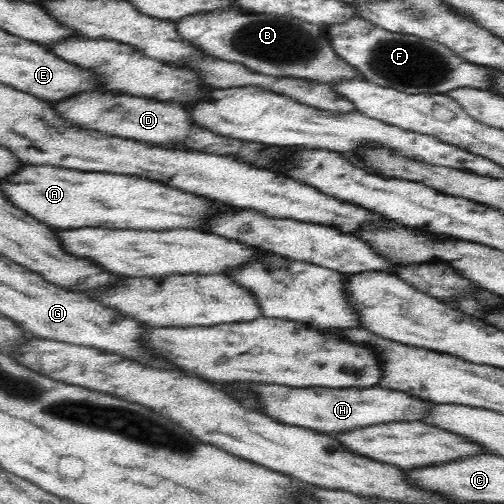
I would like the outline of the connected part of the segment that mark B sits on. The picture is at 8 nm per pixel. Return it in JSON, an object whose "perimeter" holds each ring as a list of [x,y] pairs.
{"perimeter":[[[217,11],[208,15],[195,15],[185,18],[185,20],[176,24],[182,38],[188,40],[206,56],[242,64],[242,66],[258,72],[260,75],[306,80],[308,83],[320,83],[330,88],[338,87],[343,83],[350,83],[359,77],[362,78],[361,72],[356,67],[348,64],[334,51],[326,29],[305,21],[298,21],[293,17],[285,18],[279,15],[257,13],[242,15],[236,13],[236,11],[229,11],[228,13]]]}

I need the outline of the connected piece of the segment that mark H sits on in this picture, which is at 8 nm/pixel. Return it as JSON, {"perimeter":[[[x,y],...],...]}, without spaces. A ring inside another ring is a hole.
{"perimeter":[[[250,384],[244,386],[258,390],[262,394],[264,408],[274,420],[292,426],[304,426],[326,434],[346,434],[392,422],[424,422],[434,406],[430,400],[420,400],[408,396],[406,392],[396,392],[388,388],[328,390],[328,388],[280,388],[280,386],[250,386]]]}

